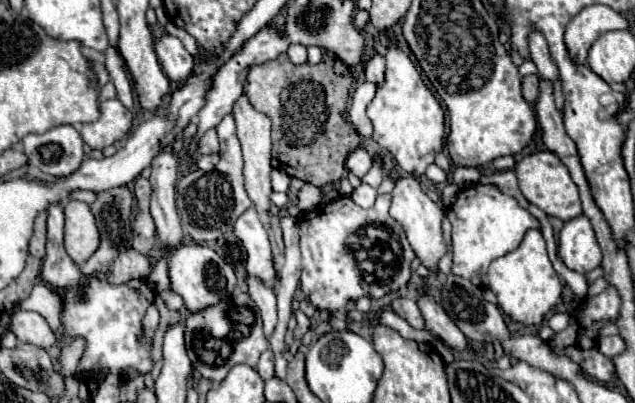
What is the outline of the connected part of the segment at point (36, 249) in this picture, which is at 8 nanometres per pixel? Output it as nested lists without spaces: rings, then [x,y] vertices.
[[[38,213],[34,223],[34,235],[30,239],[30,253],[34,257],[44,257],[44,245],[46,245],[46,213]]]

